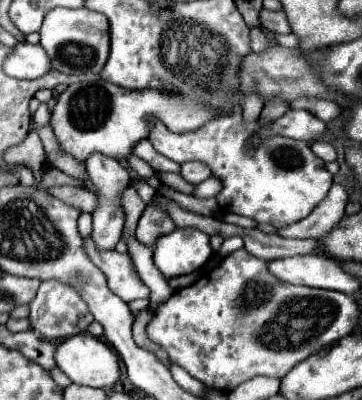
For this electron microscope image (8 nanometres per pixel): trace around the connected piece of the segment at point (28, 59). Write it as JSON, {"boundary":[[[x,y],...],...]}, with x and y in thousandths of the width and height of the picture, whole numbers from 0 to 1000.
{"boundary":[[[50,105],[11,150],[11,180],[50,200],[99,200],[138,180],[133,140],[116,115]]]}

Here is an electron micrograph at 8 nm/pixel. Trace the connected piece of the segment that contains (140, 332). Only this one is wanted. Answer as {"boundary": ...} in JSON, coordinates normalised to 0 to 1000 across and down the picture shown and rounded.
{"boundary":[[[392,775],[381,783],[365,815],[367,848],[376,850],[381,865],[392,865],[392,870],[403,870],[403,875],[420,875],[453,910],[464,910],[464,885],[442,870],[442,860],[420,855],[403,833],[403,815],[420,793],[423,783],[414,775]]]}

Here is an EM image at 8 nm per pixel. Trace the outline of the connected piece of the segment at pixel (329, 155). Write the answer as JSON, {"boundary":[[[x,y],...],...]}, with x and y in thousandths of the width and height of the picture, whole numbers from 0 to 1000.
{"boundary":[[[873,355],[873,360],[862,360],[862,380],[878,395],[890,395],[895,405],[923,405],[928,400],[928,375],[906,355]]]}

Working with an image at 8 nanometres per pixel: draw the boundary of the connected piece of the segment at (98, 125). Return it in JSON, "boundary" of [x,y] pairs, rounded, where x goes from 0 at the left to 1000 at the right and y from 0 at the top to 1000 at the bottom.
{"boundary":[[[254,205],[254,210],[199,210],[188,215],[166,240],[160,240],[160,260],[149,265],[149,285],[144,285],[144,325],[166,355],[166,370],[182,385],[199,385],[210,400],[232,405],[243,395],[243,385],[260,380],[282,380],[304,395],[354,395],[365,370],[392,350],[409,345],[409,305],[398,300],[403,285],[431,290],[436,300],[448,300],[475,330],[519,330],[519,325],[541,325],[552,320],[564,305],[575,305],[575,295],[586,295],[586,280],[569,260],[558,255],[519,255],[503,250],[497,240],[459,240],[436,225],[343,225],[320,210],[304,205]]]}

